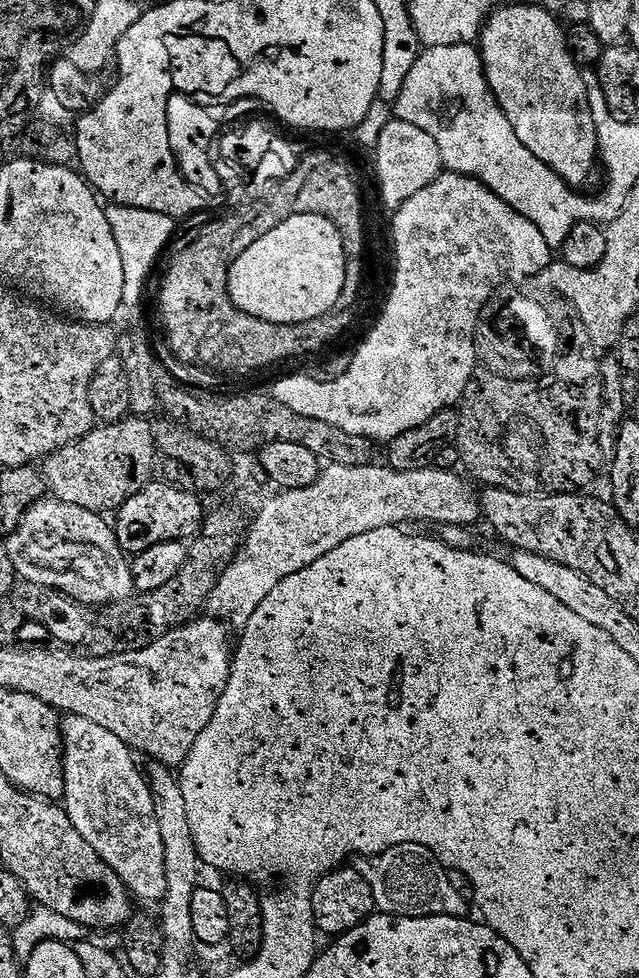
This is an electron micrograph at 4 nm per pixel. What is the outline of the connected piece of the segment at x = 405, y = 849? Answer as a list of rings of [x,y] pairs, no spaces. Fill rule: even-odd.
[[[403,844],[386,850],[371,861],[370,879],[376,891],[376,907],[381,913],[410,918],[464,916],[468,900],[452,881],[449,865],[421,844]]]

